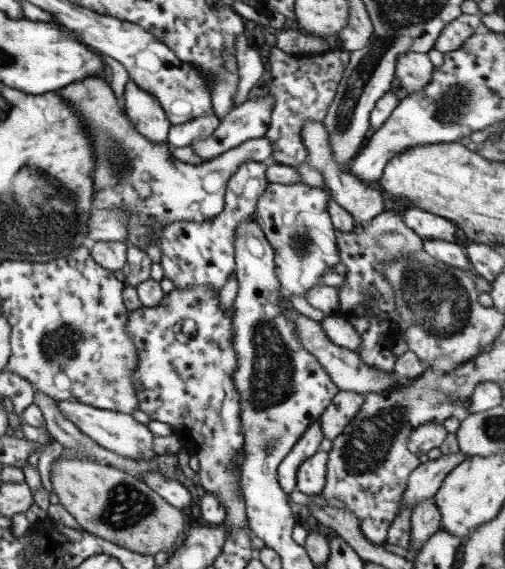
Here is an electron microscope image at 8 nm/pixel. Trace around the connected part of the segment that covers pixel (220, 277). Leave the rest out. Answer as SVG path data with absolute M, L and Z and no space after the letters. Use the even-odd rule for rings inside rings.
M244 162L227 180L224 208L218 216L204 221L180 221L170 223L162 229L160 264L165 278L172 280L178 290L188 290L194 286L214 288L216 292L235 274L236 226L248 220L255 220L257 200L270 186L266 177L267 162Z

